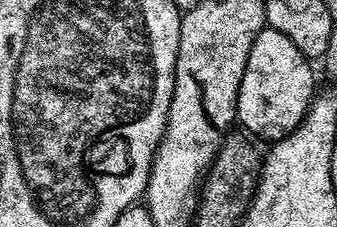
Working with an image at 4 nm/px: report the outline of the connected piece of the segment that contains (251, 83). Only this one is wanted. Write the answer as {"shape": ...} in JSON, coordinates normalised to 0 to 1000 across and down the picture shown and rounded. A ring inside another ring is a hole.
{"shape":[[[777,137],[751,181],[751,216],[739,216],[739,269],[727,269],[727,339],[715,339],[715,410],[697,467],[706,537],[721,537],[718,573],[748,599],[772,595],[789,621],[840,612],[869,586],[941,419],[923,295],[893,216],[846,145]]]}

